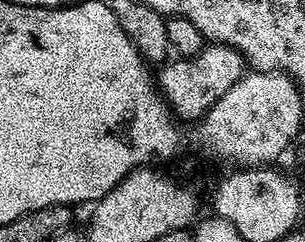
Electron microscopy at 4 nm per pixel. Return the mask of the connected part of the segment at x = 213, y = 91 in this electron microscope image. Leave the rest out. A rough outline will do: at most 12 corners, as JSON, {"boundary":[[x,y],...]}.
{"boundary":[[207,43],[156,72],[170,111],[197,121],[243,75],[236,50]]}

